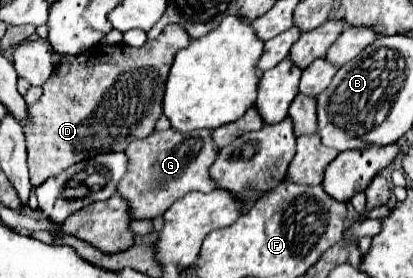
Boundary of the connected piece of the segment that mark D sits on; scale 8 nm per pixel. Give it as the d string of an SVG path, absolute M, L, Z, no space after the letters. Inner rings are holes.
M168 25L156 39L146 41L138 49L122 43L98 43L82 55L64 57L44 83L44 95L34 105L28 105L28 111L32 111L32 127L24 127L24 137L28 147L30 183L38 187L48 177L54 177L70 165L88 159L90 153L124 151L134 139L148 137L154 131L156 119L162 115L162 95L174 55L188 45L188 33L176 25Z

